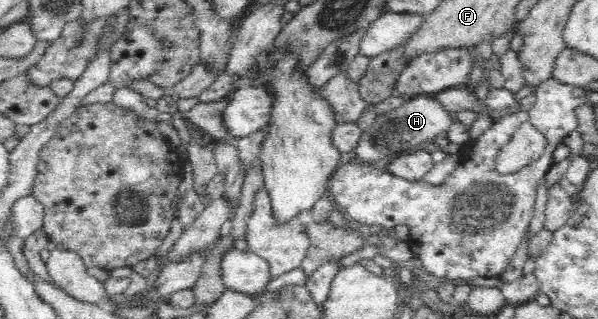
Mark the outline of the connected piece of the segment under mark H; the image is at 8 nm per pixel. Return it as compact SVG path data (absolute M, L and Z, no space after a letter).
M417 95L406 101L399 109L377 115L373 124L362 132L353 154L372 165L392 153L402 153L406 149L433 141L442 131L448 131L454 123L442 104L432 95Z

